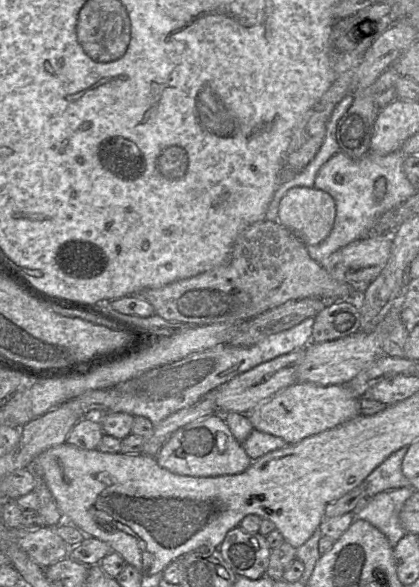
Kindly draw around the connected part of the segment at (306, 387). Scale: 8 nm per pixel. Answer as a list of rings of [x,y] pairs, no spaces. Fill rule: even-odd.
[[[296,382],[246,413],[253,429],[282,438],[288,445],[334,428],[360,415],[360,398],[347,385]]]

